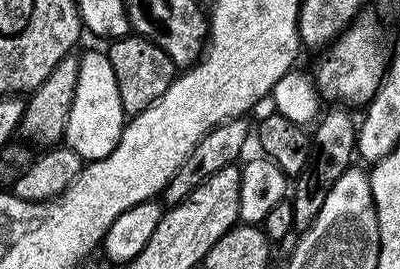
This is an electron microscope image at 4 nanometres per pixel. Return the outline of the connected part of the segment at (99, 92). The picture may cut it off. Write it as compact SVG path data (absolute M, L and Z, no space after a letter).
M85 53L79 57L79 83L75 83L75 99L67 115L64 144L81 156L82 162L102 161L121 138L127 124L127 115L119 99L119 83L115 83L115 71L108 56L101 53Z

